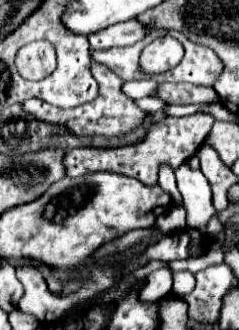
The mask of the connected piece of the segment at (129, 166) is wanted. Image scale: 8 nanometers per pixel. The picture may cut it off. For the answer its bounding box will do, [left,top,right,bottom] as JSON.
[65,111,215,185]

